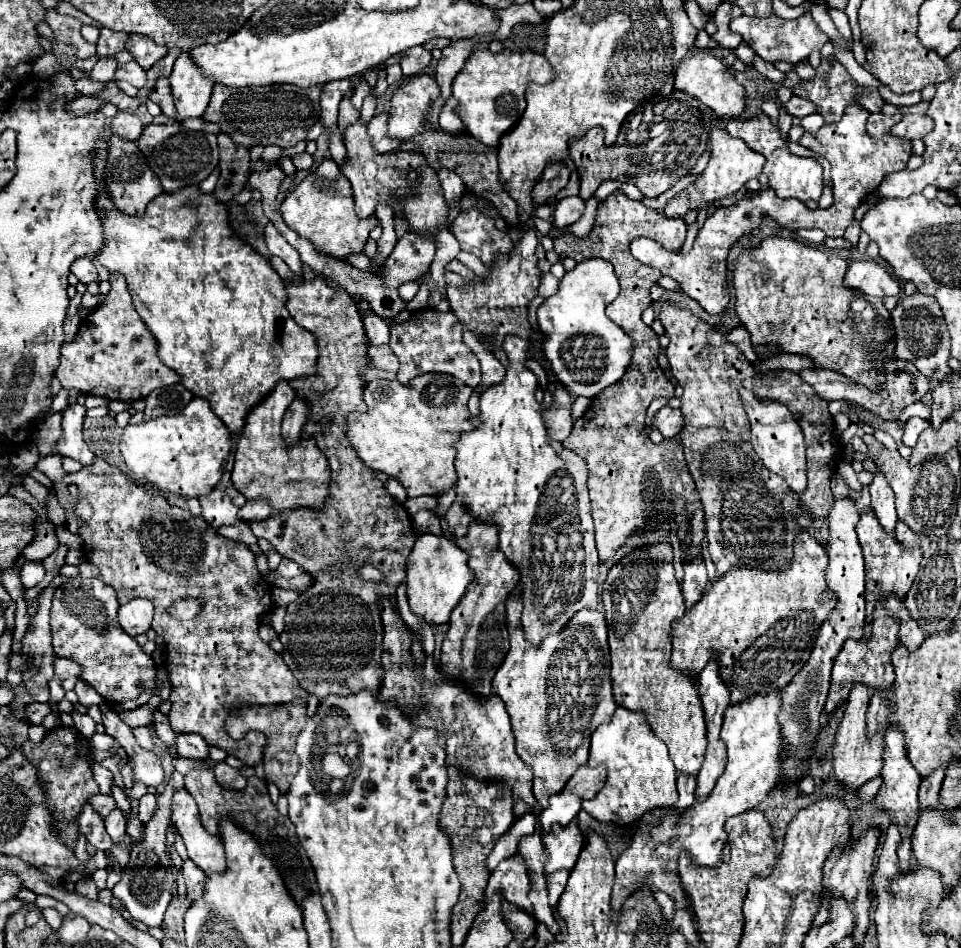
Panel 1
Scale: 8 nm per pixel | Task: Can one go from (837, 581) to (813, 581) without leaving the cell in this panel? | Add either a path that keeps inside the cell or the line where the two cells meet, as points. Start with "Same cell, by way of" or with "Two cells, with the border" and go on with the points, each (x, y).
Two cells, with the border (817, 636), (822, 623), (826, 622), (828, 615), (834, 610), (838, 602), (837, 593), (828, 587), (825, 580), (828, 554), (824, 545)

